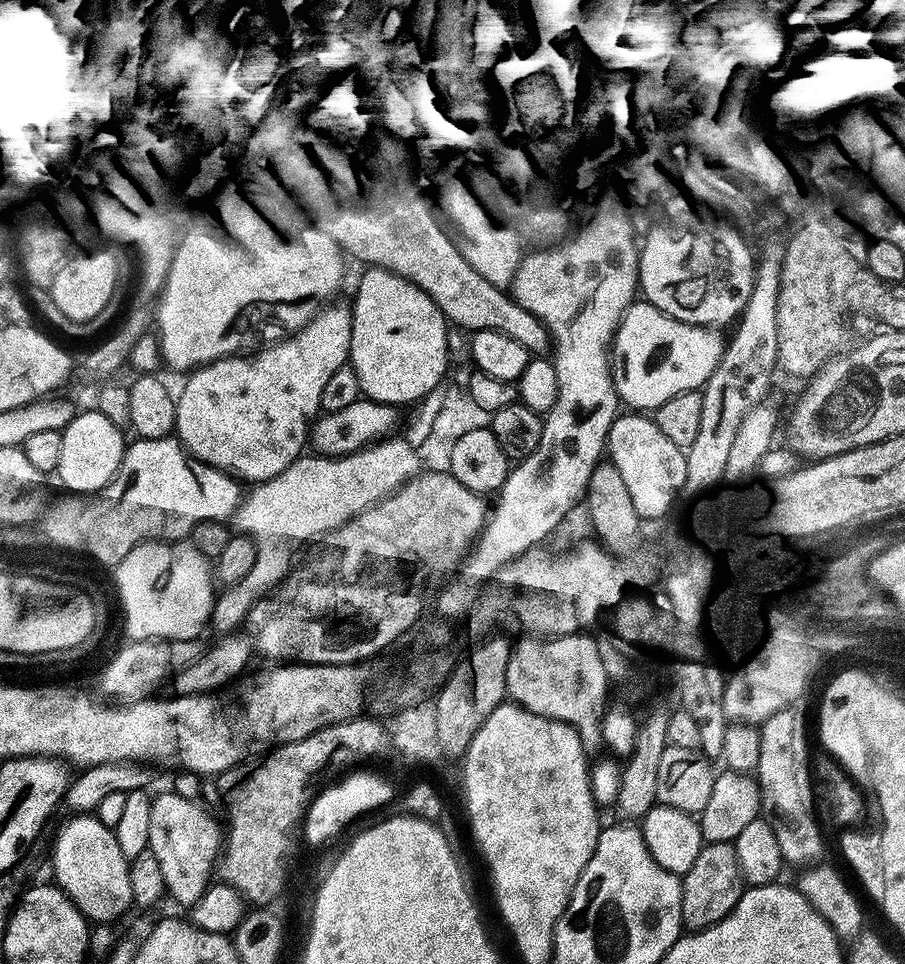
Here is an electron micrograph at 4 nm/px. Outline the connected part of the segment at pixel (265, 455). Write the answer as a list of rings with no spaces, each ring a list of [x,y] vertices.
[[[351,307],[327,308],[317,311],[304,328],[284,338],[288,340],[269,343],[272,344],[269,348],[261,347],[255,353],[256,357],[244,354],[239,358],[214,360],[197,367],[189,375],[193,376],[176,396],[175,435],[197,461],[213,464],[224,472],[233,472],[244,480],[263,482],[282,474],[282,470],[300,459],[309,443],[310,429],[321,411],[320,399],[322,390],[326,390],[326,382],[330,382],[333,374],[350,360]]]

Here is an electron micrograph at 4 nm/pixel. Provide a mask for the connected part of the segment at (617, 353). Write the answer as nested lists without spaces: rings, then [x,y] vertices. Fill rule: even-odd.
[[[633,302],[625,312],[611,346],[612,382],[616,385],[617,397],[632,407],[629,409],[655,410],[662,406],[662,402],[666,402],[666,398],[703,389],[704,383],[711,378],[712,371],[718,367],[720,358],[724,355],[725,345],[722,340],[720,344],[720,336],[716,332],[719,331],[708,326],[684,324],[673,316],[665,316],[653,304]]]

